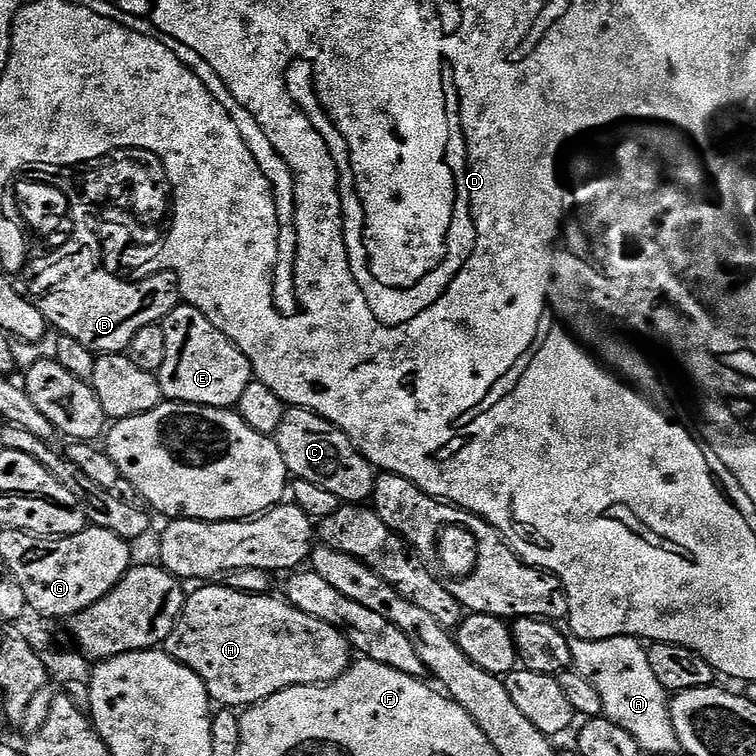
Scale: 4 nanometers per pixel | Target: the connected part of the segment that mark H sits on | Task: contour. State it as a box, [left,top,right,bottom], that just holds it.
[162,582,354,710]

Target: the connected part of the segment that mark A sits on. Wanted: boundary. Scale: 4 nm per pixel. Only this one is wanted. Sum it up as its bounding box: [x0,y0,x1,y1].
[568,635,678,753]

